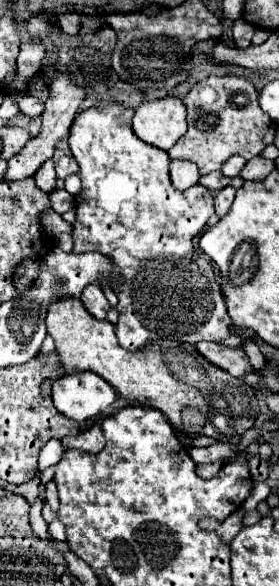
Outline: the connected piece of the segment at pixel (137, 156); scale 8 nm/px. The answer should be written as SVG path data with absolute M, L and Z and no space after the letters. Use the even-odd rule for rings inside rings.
M108 104L82 112L72 124L70 150L80 166L78 176L82 180L82 190L74 196L76 222L72 232L72 252L98 252L112 262L112 286L118 296L116 310L120 312L116 336L120 346L126 350L138 352L144 350L146 344L156 344L158 340L174 340L182 344L210 340L228 348L240 348L246 340L250 340L250 336L230 332L232 318L226 312L214 266L206 256L200 258L194 246L194 238L204 232L210 214L214 214L212 194L202 184L184 192L176 190L168 176L168 152L136 140L132 132L132 116L132 108ZM116 276L122 276L120 284L114 280Z

